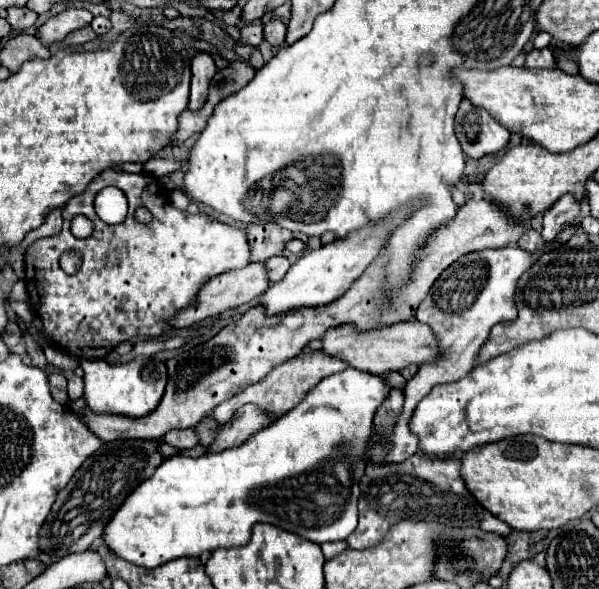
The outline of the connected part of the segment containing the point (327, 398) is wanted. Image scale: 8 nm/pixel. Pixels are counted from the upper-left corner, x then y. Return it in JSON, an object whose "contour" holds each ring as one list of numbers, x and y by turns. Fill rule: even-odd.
{"contour":[[349,366,323,379,295,409,253,435,247,443,197,459,183,455,165,459,137,491,129,493,129,499,125,499,121,511,113,515,113,523,105,529,103,543,119,559,151,569,177,557,197,557,203,551,249,543,255,523,281,527,319,545,347,539,357,527,359,479,367,465,365,457,373,433,373,413,387,393,389,385,381,377]]}

